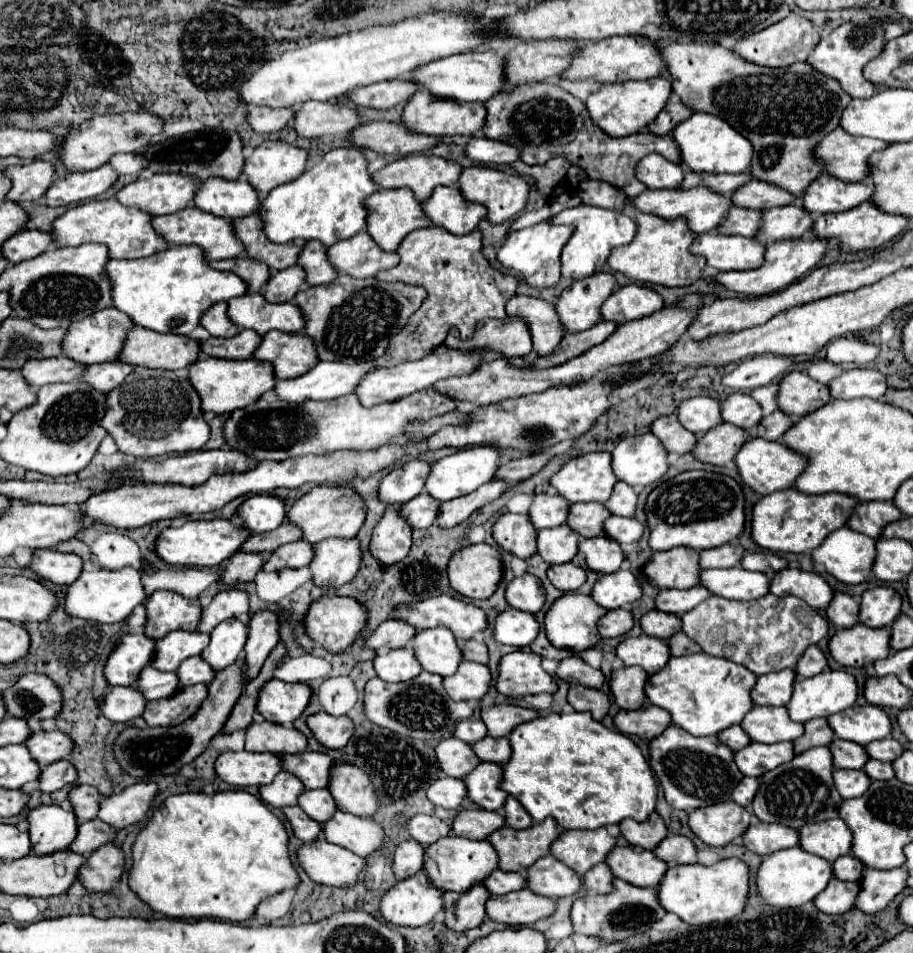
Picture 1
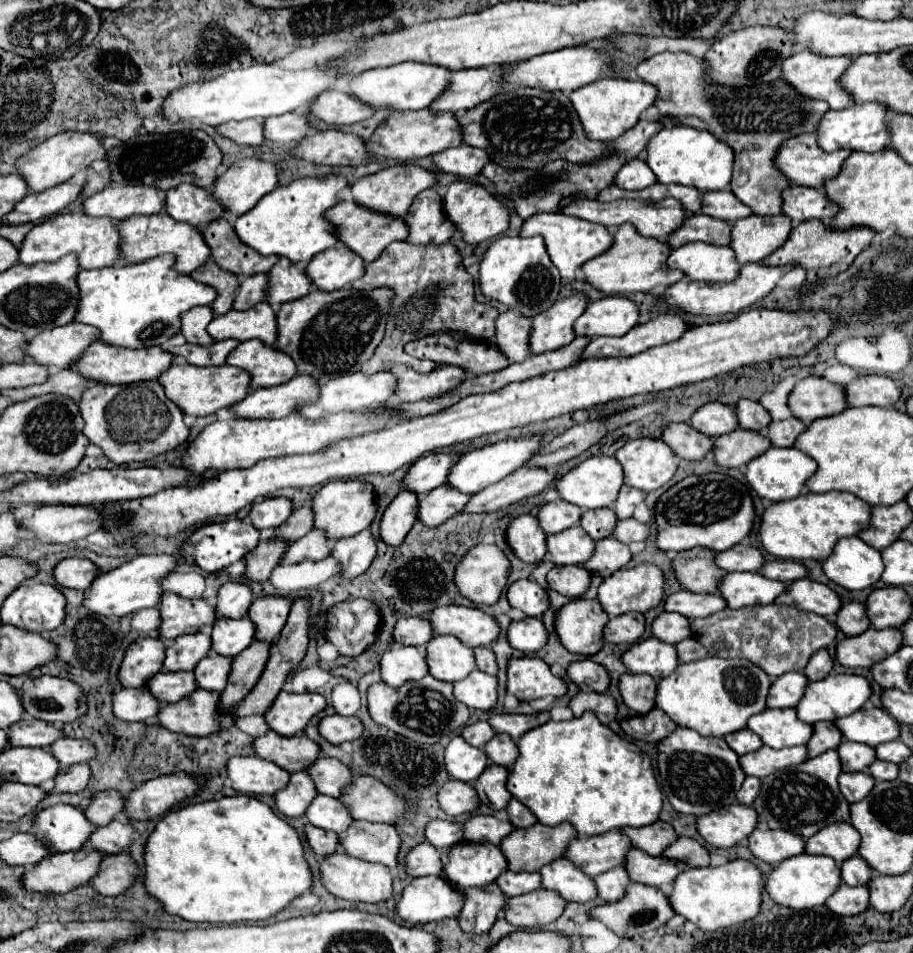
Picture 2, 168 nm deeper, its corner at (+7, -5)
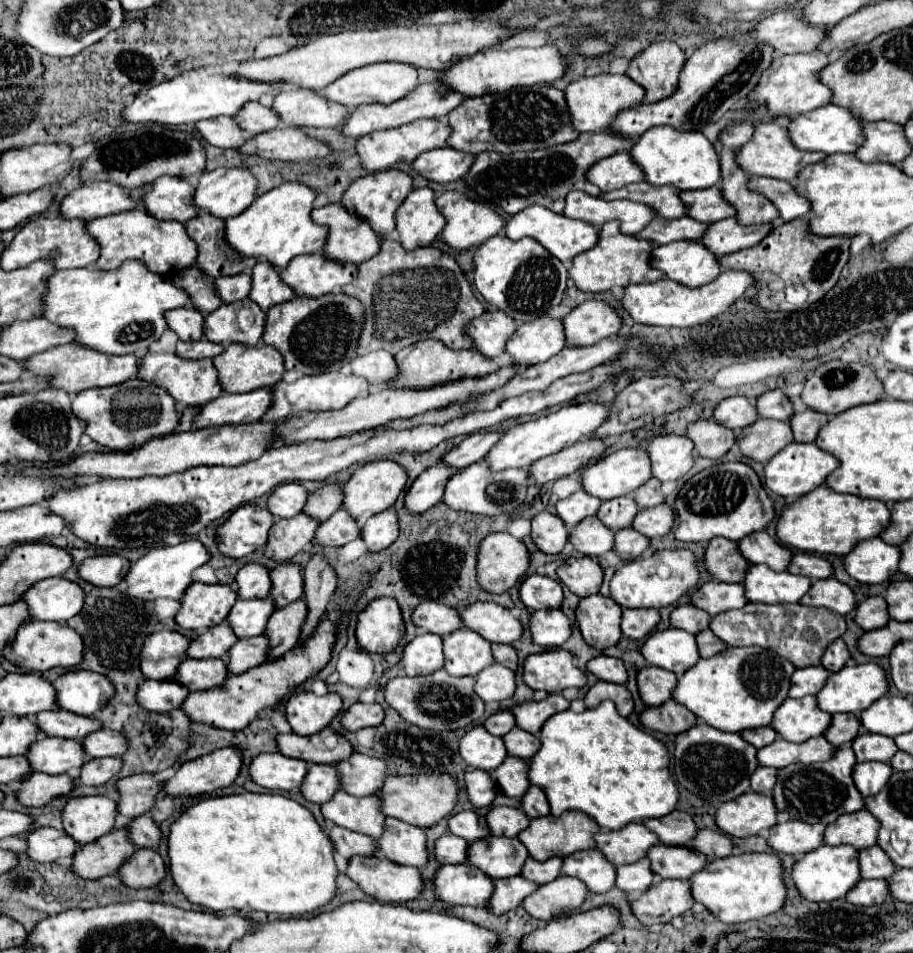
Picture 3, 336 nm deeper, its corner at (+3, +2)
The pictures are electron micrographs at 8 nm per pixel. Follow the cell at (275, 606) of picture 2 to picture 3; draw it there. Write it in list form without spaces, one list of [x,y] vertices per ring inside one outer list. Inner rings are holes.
[[[278,564],[272,572],[272,592],[270,596],[276,600],[278,608],[284,608],[292,600],[298,600],[304,592],[302,568],[298,564]]]

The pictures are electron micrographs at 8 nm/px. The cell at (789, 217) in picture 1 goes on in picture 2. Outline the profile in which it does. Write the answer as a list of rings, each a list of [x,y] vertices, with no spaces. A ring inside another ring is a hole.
[[[750,215],[732,227],[730,247],[736,251],[740,265],[762,261],[786,243],[790,231],[792,219],[788,215]]]

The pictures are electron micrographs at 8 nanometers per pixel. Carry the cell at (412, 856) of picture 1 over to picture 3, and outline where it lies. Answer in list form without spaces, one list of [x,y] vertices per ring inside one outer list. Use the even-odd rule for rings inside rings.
[[[444,834],[436,840],[436,856],[442,864],[462,864],[468,858],[468,846],[468,840],[454,834]]]

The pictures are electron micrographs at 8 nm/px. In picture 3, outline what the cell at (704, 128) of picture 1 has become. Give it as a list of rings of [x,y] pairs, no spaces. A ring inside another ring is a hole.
[[[648,128],[630,148],[630,158],[646,174],[646,182],[652,186],[674,186],[678,190],[698,190],[710,188],[720,180],[720,162],[714,146],[704,134],[696,132],[676,132],[674,128]]]

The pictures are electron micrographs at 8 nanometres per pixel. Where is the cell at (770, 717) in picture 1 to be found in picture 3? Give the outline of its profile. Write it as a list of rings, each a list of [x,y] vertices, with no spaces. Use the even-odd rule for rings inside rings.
[[[816,696],[788,698],[776,712],[772,728],[790,742],[806,742],[808,738],[822,736],[830,726],[832,716],[818,708]]]

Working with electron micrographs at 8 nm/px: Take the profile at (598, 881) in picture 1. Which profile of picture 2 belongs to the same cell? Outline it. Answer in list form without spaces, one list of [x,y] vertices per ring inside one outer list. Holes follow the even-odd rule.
[[[616,867],[612,871],[600,873],[594,877],[596,889],[598,889],[598,897],[606,903],[620,899],[620,895],[624,895],[624,887],[630,883],[628,873],[622,867]]]

